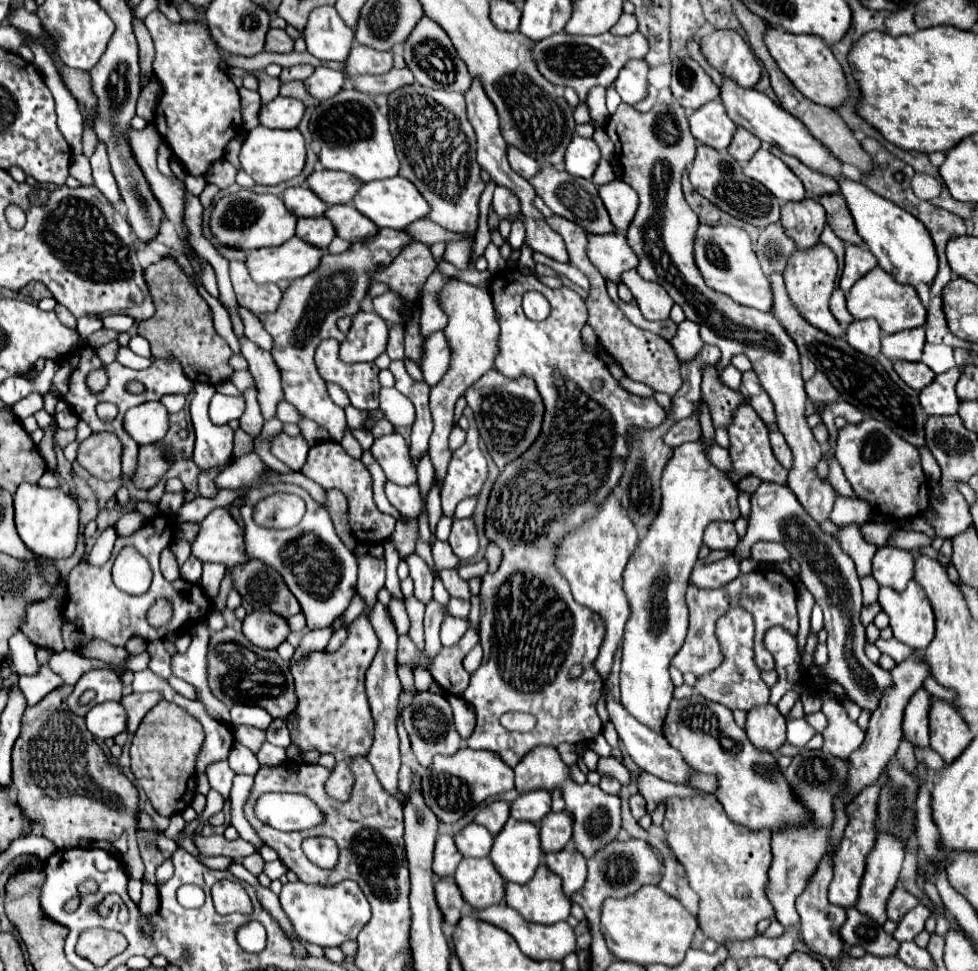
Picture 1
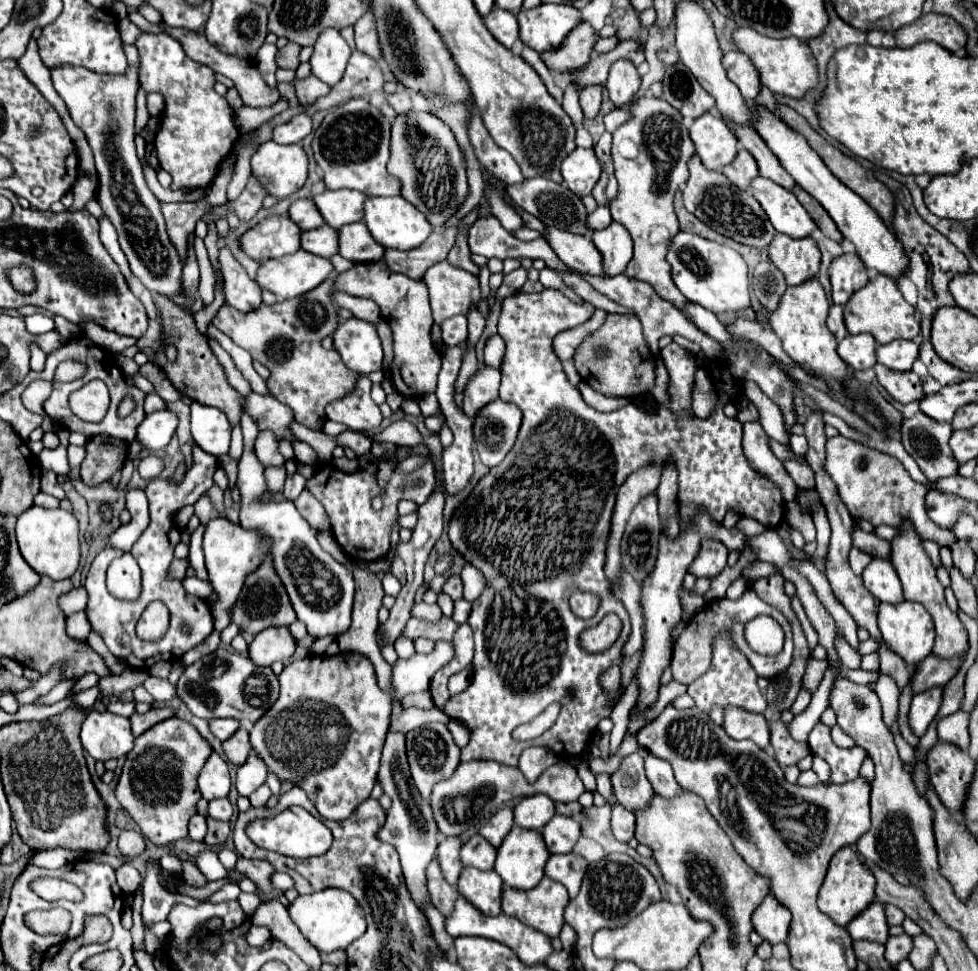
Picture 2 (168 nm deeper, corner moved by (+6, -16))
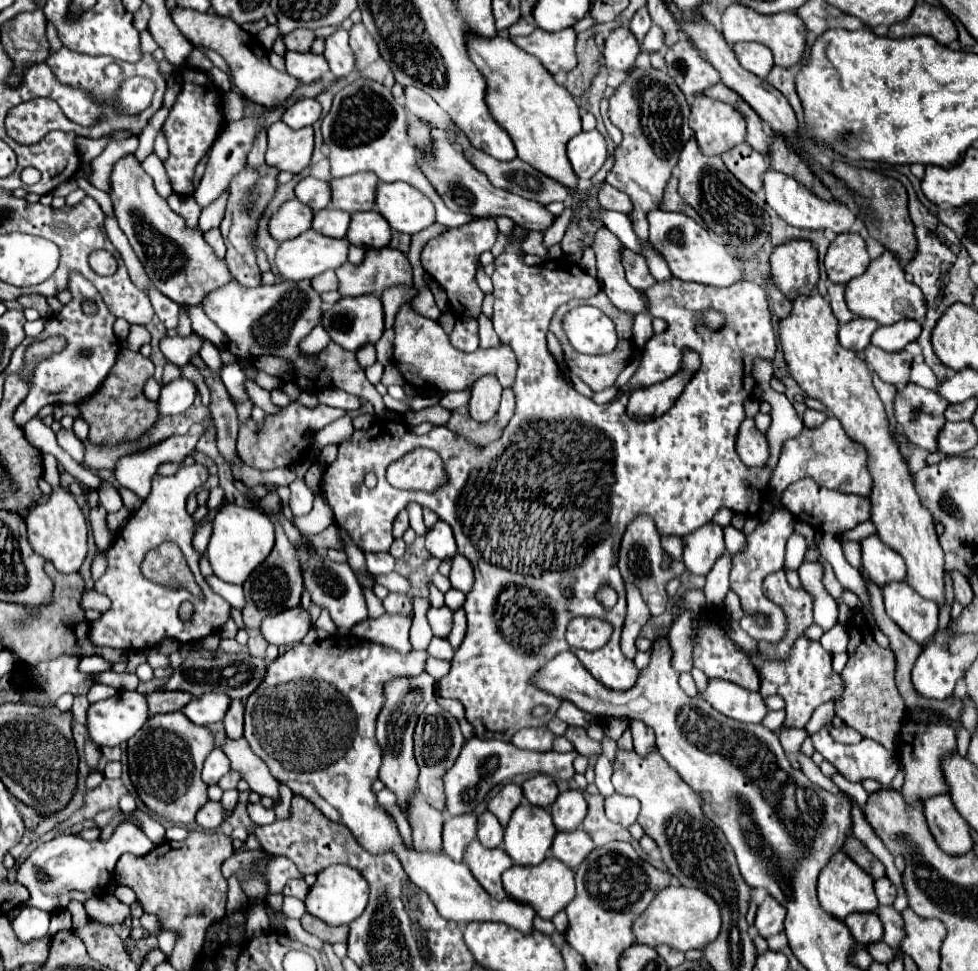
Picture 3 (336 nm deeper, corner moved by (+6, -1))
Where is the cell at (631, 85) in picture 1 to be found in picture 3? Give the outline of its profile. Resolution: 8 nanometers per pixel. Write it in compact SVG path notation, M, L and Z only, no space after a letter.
M617 27L605 39L605 49L603 49L605 65L619 71L629 71L635 65L637 55L639 55L639 43L629 29Z

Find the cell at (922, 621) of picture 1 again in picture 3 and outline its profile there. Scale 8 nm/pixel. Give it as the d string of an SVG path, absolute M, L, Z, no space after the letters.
M907 581L881 587L887 615L907 633L913 641L925 643L937 631L939 605L923 599Z

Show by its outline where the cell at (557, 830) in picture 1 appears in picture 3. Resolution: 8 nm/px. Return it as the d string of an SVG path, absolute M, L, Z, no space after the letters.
M579 789L559 793L555 805L551 805L553 823L559 831L573 831L587 815L587 801Z

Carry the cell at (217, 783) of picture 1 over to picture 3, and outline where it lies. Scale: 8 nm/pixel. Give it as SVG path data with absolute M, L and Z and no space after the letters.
M213 749L203 765L203 781L207 785L215 785L227 771L229 771L229 761L221 749Z

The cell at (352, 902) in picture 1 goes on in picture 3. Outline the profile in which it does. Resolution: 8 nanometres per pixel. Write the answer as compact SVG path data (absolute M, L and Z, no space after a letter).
M329 865L317 875L317 881L305 899L305 905L311 915L319 917L329 925L349 925L365 911L367 899L369 899L369 885L357 869L351 869L347 865Z

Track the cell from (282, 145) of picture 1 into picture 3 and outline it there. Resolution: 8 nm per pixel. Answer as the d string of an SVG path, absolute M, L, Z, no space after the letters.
M277 121L269 127L267 135L269 135L269 145L265 153L267 165L291 173L299 173L309 165L313 153L313 127L303 127L295 131L287 123Z

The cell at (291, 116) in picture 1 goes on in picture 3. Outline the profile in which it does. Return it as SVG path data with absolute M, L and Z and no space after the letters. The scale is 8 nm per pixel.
M301 99L285 111L283 121L291 129L301 129L307 125L313 125L319 117L321 117L321 103L317 99Z

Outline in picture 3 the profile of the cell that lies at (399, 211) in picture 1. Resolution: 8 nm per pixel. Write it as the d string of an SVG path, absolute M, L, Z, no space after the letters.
M381 183L377 187L377 209L389 221L391 229L415 235L435 223L433 203L413 185Z

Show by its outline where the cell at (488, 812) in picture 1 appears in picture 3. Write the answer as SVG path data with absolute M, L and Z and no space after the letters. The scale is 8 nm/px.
M509 783L505 785L491 801L489 801L489 811L503 823L503 827L509 823L511 813L515 811L515 807L523 801L523 791L519 785Z

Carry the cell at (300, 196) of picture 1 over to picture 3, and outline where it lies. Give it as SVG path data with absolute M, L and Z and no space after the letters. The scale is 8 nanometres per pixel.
M305 177L297 183L295 195L301 203L319 211L319 209L325 209L331 201L331 187L327 181L321 181L315 177Z

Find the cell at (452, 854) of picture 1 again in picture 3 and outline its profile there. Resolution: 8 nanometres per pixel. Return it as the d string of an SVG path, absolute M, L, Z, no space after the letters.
M473 813L447 817L443 823L443 851L453 859L461 861L465 847L477 837L477 817Z

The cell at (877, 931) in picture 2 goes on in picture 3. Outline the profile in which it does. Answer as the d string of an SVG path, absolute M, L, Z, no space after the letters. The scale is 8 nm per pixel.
M853 913L845 919L845 925L849 927L855 943L861 947L867 947L867 945L883 939L883 925L881 925L877 913L867 913L867 915Z

